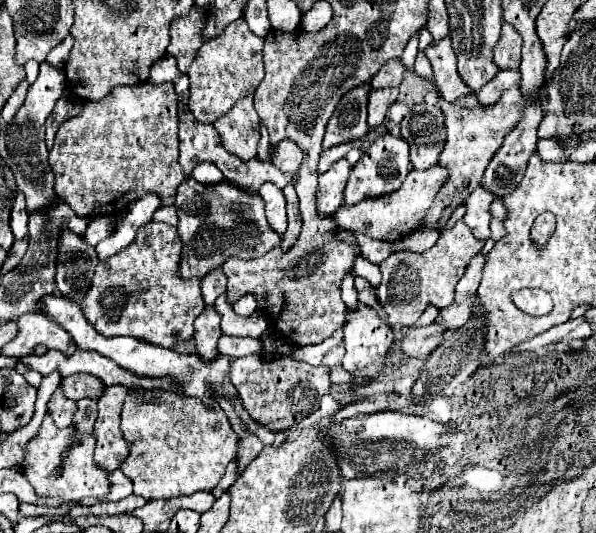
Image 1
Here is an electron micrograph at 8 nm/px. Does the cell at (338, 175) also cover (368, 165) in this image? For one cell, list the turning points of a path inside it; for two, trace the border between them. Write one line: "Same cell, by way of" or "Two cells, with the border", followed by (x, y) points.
Two cells, with the border (345, 204), (344, 191), (351, 170), (353, 169), (353, 166)

